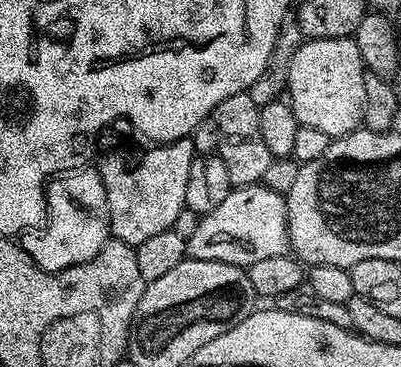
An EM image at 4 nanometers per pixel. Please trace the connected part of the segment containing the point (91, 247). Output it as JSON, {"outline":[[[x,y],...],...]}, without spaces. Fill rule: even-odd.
{"outline":[[[82,167],[50,180],[45,191],[45,216],[40,231],[26,232],[21,246],[43,271],[62,273],[64,269],[95,259],[110,240],[107,191],[96,168]]]}

